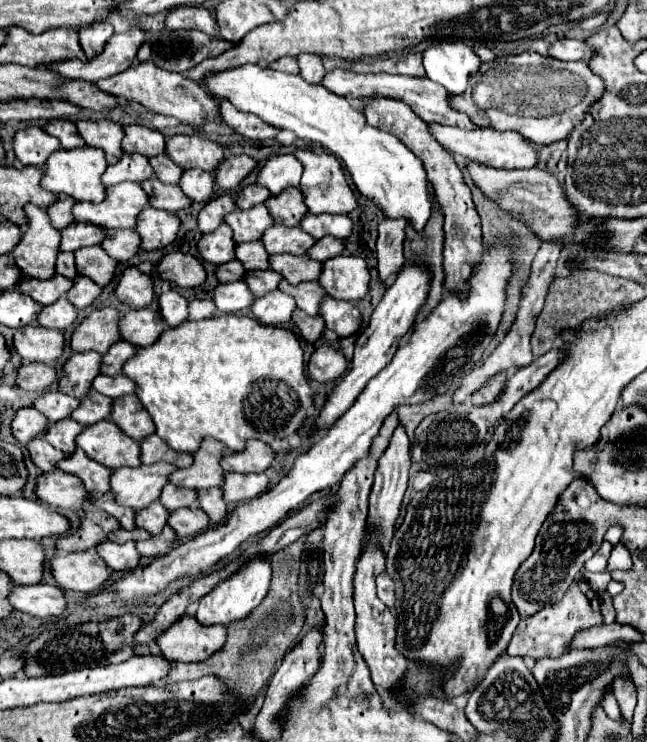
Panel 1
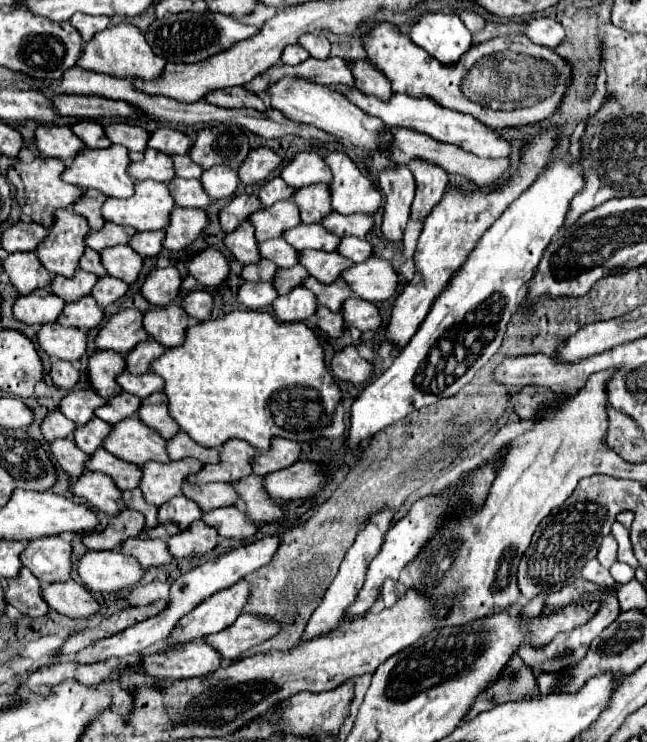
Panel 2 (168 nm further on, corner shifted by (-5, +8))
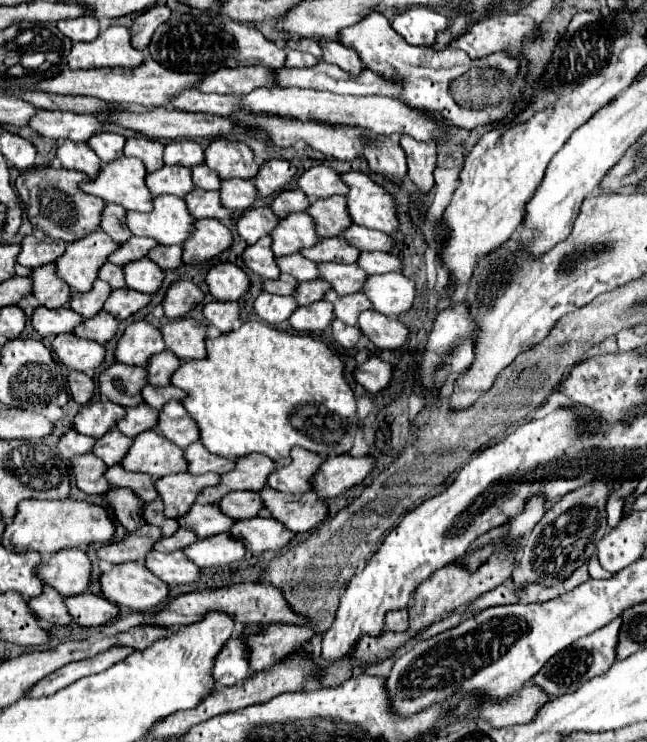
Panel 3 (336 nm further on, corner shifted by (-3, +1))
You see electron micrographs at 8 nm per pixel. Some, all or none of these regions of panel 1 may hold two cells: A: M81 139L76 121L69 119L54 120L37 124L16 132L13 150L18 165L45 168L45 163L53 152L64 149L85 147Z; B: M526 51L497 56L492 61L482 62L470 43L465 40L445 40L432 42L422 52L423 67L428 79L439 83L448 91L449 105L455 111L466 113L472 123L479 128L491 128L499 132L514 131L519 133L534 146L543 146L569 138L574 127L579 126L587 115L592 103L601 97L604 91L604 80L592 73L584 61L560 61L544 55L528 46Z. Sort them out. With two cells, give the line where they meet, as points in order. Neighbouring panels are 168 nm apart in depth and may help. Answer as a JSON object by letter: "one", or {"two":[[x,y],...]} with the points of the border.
{"A":{"two":[[42,125],[41,127],[51,134],[61,147]]},"B":{"two":[[483,62],[467,80],[466,87],[462,93],[449,94]]}}

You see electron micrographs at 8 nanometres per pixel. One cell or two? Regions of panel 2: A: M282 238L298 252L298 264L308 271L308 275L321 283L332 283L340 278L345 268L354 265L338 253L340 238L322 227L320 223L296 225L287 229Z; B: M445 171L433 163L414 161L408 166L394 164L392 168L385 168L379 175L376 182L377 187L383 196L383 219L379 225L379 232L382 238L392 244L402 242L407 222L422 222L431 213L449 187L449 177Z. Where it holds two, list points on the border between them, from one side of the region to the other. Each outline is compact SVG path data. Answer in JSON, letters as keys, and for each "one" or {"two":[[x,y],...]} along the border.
{"A":{"two":[[335,250],[304,248],[297,251]]},"B":{"two":[[408,166],[413,175],[415,185],[409,210],[410,219]]}}

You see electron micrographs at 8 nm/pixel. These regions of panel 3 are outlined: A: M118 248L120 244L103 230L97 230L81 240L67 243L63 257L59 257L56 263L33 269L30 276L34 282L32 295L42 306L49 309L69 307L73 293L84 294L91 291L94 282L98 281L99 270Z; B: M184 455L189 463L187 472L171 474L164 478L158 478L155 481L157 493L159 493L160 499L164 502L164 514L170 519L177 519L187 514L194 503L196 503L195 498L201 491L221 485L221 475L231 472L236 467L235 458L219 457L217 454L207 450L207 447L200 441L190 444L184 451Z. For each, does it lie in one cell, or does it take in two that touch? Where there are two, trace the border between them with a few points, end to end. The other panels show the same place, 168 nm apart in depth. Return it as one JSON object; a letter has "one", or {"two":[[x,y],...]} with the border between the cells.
{"A":{"two":[[56,263],[56,273],[74,292]]},"B":{"two":[[187,471],[195,474],[213,472],[220,475]]}}

